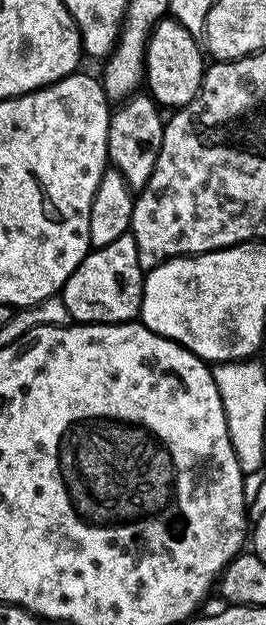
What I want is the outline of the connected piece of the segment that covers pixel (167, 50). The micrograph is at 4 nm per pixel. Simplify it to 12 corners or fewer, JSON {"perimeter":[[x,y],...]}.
{"perimeter":[[175,18],[154,25],[144,86],[159,107],[198,96],[204,50]]}

